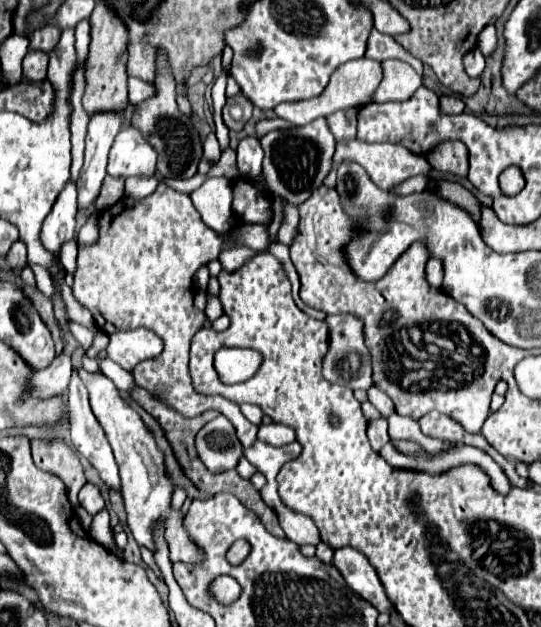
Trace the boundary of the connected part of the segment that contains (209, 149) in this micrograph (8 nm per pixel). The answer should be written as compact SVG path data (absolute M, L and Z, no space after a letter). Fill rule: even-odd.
M209 133L203 141L203 159L211 161L211 165L217 165L221 159L221 147L215 133Z

